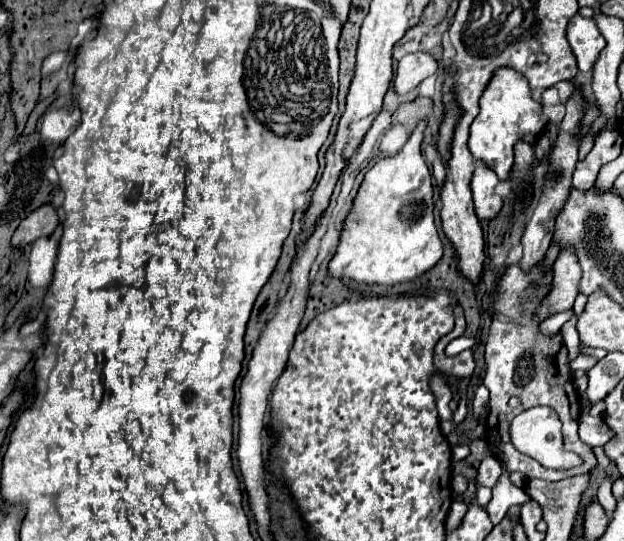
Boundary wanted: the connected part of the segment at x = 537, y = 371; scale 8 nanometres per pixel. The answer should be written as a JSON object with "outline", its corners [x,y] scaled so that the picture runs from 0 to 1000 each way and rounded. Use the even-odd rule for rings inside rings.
{"outline":[[[867,486],[851,497],[848,505],[838,505],[829,490],[813,494],[809,508],[800,516],[796,527],[796,549],[793,549],[793,579],[790,579],[790,593],[780,616],[780,638],[777,638],[777,667],[780,667],[780,693],[777,693],[777,715],[787,726],[787,763],[784,763],[784,786],[793,782],[796,789],[796,808],[793,808],[793,823],[800,830],[800,845],[809,852],[813,871],[832,871],[845,882],[845,889],[851,885],[870,885],[870,889],[897,889],[912,882],[944,874],[954,867],[957,848],[950,841],[950,834],[944,830],[944,823],[931,823],[928,811],[928,730],[918,719],[918,708],[909,701],[912,693],[912,660],[909,660],[909,641],[899,627],[899,619],[893,623],[870,623],[864,616],[864,593],[854,586],[857,571],[864,567],[867,553],[880,542],[880,534],[873,534],[870,542],[864,542],[861,549],[848,549],[848,523],[851,519],[873,519],[883,523],[883,508],[877,516],[867,512]],[[819,734],[832,734],[835,749],[819,756],[813,749],[813,741]],[[857,749],[877,749],[883,752],[899,782],[902,782],[902,815],[905,815],[905,830],[921,834],[931,848],[934,860],[920,863],[896,874],[886,867],[873,867],[867,856],[861,856],[857,848],[832,837],[816,811],[816,786],[822,778],[825,767],[832,767],[835,760],[841,760],[845,752],[857,752]]]}

